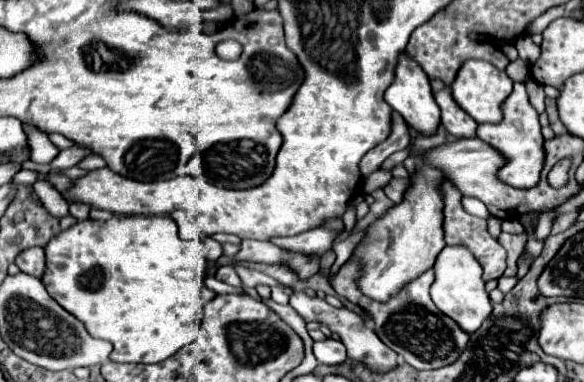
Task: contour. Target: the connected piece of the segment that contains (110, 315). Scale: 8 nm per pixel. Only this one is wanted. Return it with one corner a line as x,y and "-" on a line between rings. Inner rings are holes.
116,216
108,222
76,222
72,228
56,234
44,250
46,272
42,282
48,294
70,314
80,318
90,334
108,340
114,346
110,360
156,364
198,338
202,322
202,286
208,260
202,254
200,242
186,242
178,238
178,226
170,216
-
172,284
174,316
178,314
178,324
176,318
172,324

